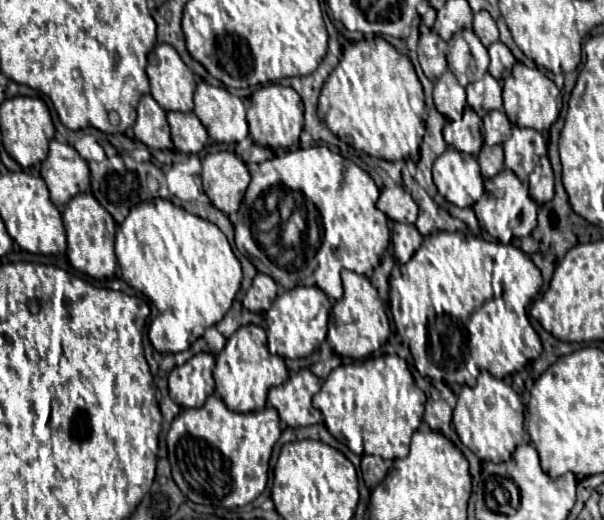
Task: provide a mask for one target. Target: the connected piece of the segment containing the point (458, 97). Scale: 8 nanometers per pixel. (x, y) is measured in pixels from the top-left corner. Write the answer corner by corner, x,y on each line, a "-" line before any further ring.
446,71
434,83
434,105
450,121
460,119
464,113
466,93
464,93
464,87
456,81
456,77
450,71

